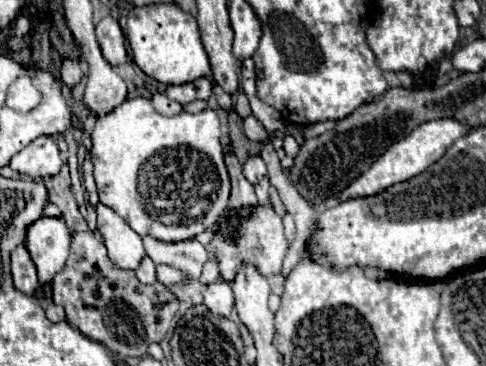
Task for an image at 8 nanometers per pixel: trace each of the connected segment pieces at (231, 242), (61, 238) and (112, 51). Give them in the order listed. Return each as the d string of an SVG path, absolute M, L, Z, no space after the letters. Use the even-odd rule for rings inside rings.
M258 206L250 218L232 216L220 220L220 230L212 240L216 256L220 260L220 276L232 282L242 262L252 262L264 276L274 276L282 272L282 262L288 254L288 240L284 236L282 218L270 206Z
M38 218L26 232L26 246L36 264L40 284L58 274L70 252L70 230L60 218Z
M106 16L96 24L96 38L100 44L102 56L110 66L120 66L128 62L124 34L120 30L120 24L114 18Z

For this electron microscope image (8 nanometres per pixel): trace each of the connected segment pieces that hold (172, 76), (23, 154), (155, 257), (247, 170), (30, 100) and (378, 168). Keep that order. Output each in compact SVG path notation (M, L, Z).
M174 2L132 8L128 14L126 36L138 68L162 84L188 84L212 74L196 18Z
M38 136L10 160L12 170L30 178L56 176L62 166L64 160L60 158L60 148L52 136Z
M144 236L144 248L148 258L152 258L154 264L168 264L182 272L186 272L190 278L200 278L202 266L210 260L208 250L198 240L184 240L184 242L158 242L150 236Z
M252 156L252 158L248 158L248 162L242 166L242 172L244 172L244 176L246 176L248 182L258 184L258 182L266 176L266 164L262 162L260 156Z
M18 76L8 88L8 106L16 112L30 112L42 102L42 94L34 88L34 80L30 76Z
M442 118L442 120L430 120L430 122L424 122L420 124L414 132L410 132L404 140L400 142L394 142L368 170L366 174L358 176L348 188L344 188L340 194L338 194L338 200L340 202L346 202L346 200L352 200L352 198L366 198L366 196L374 196L378 192L384 192L388 186L392 184L398 184L398 182L404 182L404 180L410 180L414 176L418 176L420 172L424 172L430 164L434 164L436 160L440 160L440 156L446 152L448 146L454 144L456 138L464 136L470 128L460 124L458 120L452 120L452 118Z

